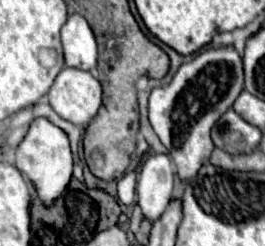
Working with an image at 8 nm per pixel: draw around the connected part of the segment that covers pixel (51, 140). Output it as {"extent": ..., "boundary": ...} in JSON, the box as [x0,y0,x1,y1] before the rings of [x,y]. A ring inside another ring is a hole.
{"extent":[16,118,74,208],"boundary":[[[36,118],[30,124],[28,134],[16,148],[16,168],[28,176],[28,180],[32,182],[38,194],[38,200],[42,200],[42,206],[50,208],[50,204],[54,204],[54,200],[66,192],[72,180],[74,160],[72,160],[68,134],[56,124],[52,124],[48,118]]]}

